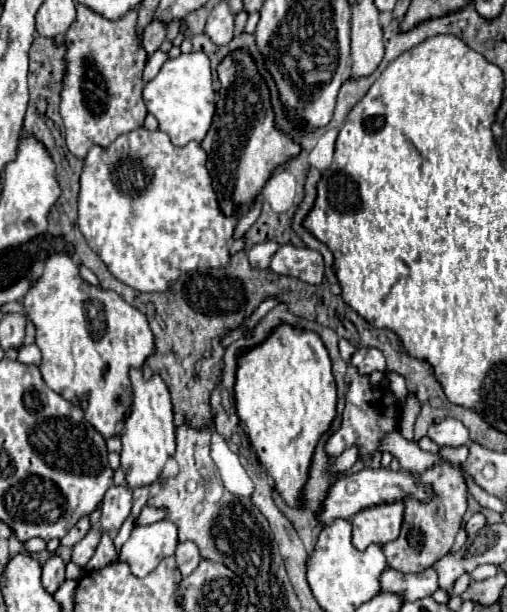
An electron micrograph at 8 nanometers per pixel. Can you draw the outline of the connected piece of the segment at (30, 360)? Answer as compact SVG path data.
M36 344L22 346L22 348L20 348L20 352L18 352L18 362L22 362L22 364L34 364L34 366L40 366L42 356L40 356L38 346L36 346Z

